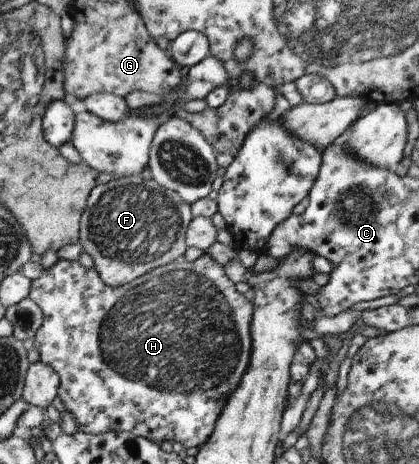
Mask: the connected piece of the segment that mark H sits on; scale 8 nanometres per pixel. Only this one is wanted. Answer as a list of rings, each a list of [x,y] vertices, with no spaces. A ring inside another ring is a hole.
[[[204,253],[197,259],[187,262],[176,259],[169,264],[151,269],[140,277],[117,288],[104,285],[96,270],[83,268],[77,261],[58,260],[53,266],[43,269],[39,278],[31,281],[27,295],[39,308],[42,314],[40,327],[33,335],[33,347],[39,351],[39,360],[49,365],[59,377],[57,396],[64,403],[65,411],[72,413],[78,431],[87,434],[103,434],[104,432],[128,432],[132,437],[138,436],[160,445],[162,441],[173,443],[178,441],[184,448],[198,447],[212,433],[212,425],[226,403],[226,397],[236,387],[240,376],[248,365],[251,339],[249,332],[251,303],[234,289],[234,284],[226,277],[223,267],[212,257]]]

